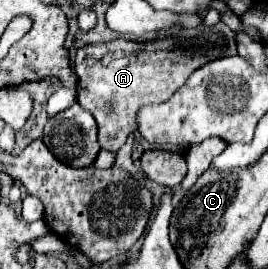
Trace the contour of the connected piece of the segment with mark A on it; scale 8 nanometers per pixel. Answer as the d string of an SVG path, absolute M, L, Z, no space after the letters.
M222 21L186 37L166 35L152 41L112 39L86 45L76 51L74 71L78 75L78 103L98 121L98 141L102 149L118 151L128 133L136 131L136 111L148 103L164 103L186 79L212 59L236 55L234 31Z

